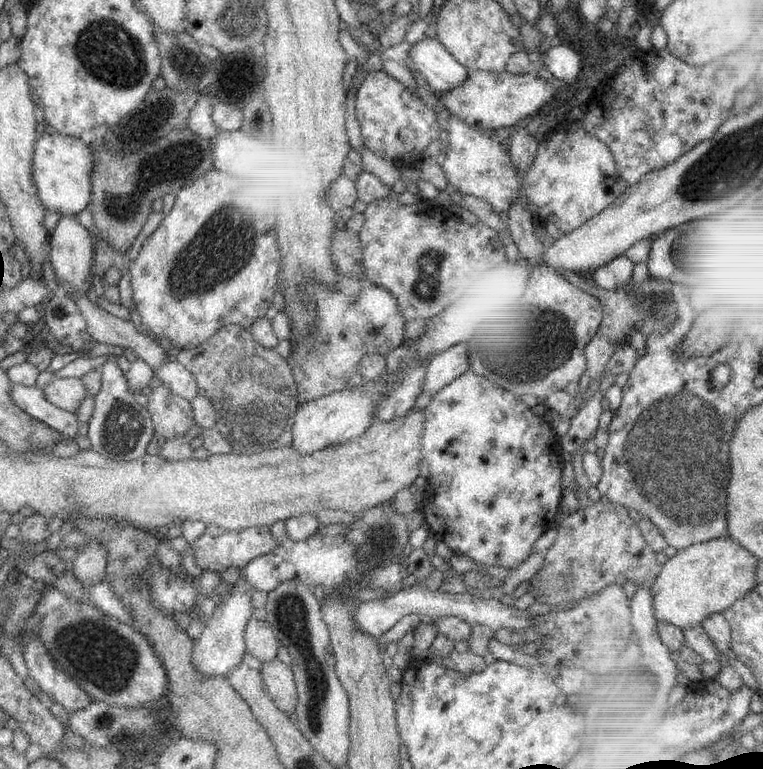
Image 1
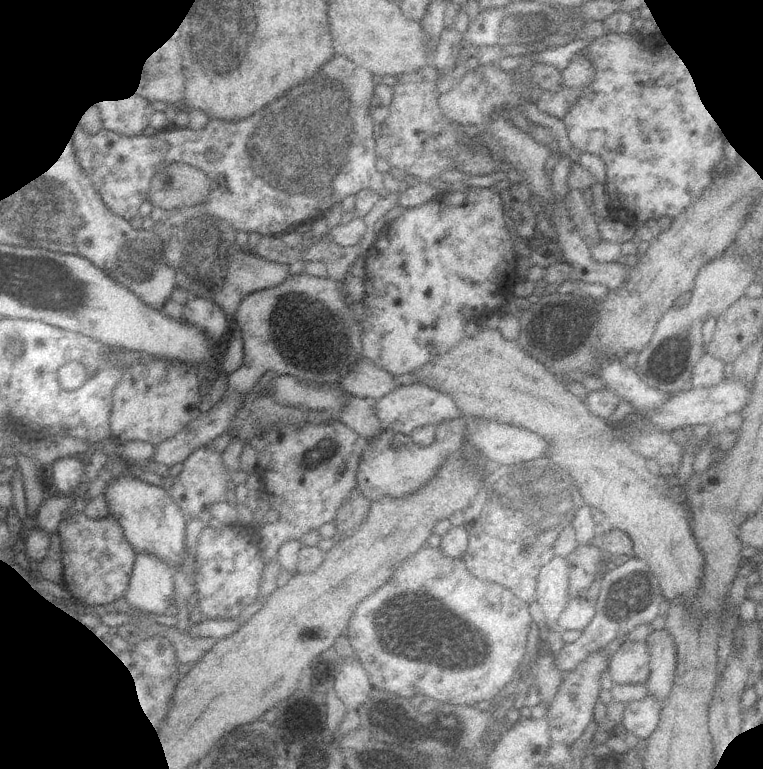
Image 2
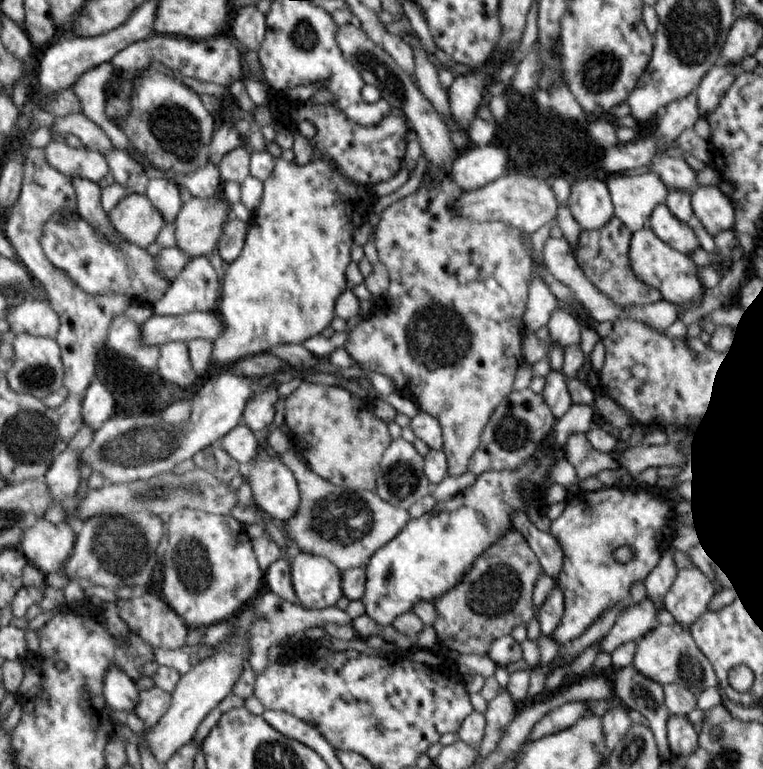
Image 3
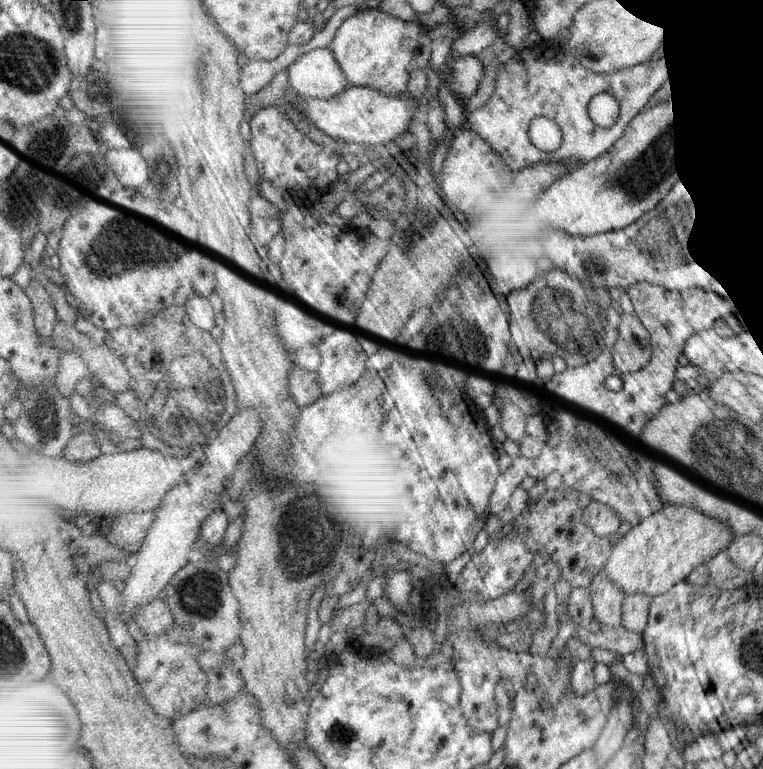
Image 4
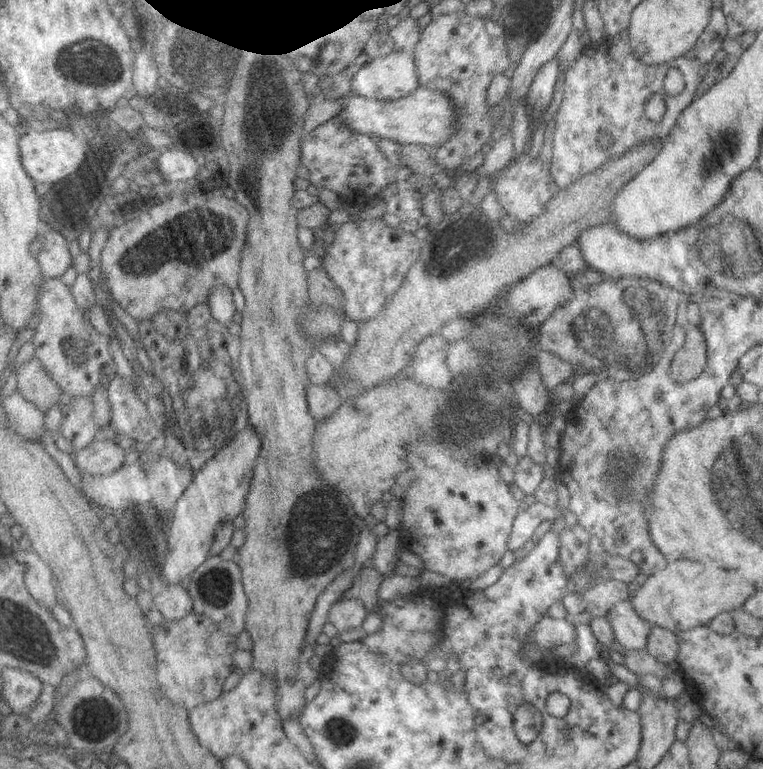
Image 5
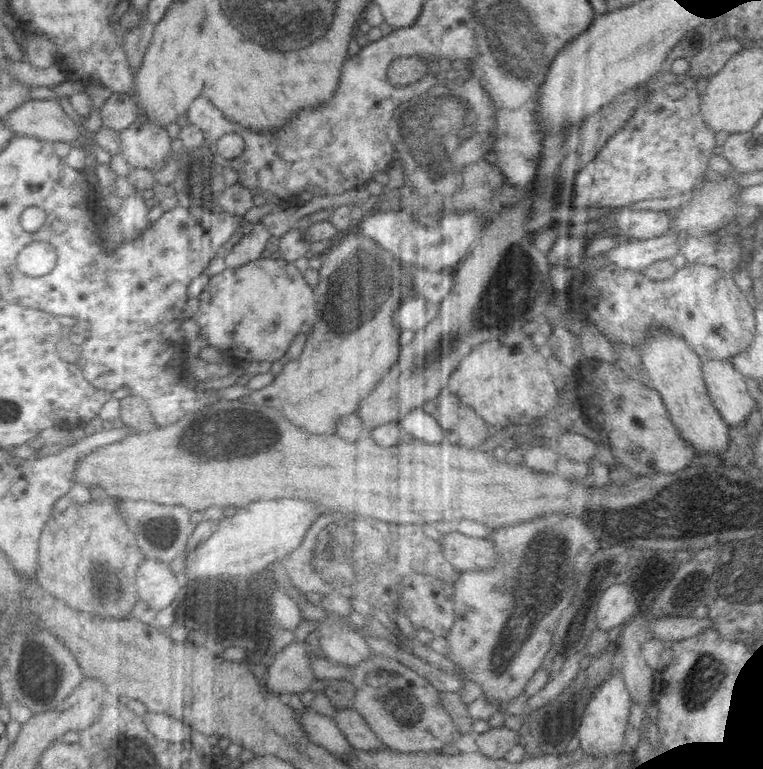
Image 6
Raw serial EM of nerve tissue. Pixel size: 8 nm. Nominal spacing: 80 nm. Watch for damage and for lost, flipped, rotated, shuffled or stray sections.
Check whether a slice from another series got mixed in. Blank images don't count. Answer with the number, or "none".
3

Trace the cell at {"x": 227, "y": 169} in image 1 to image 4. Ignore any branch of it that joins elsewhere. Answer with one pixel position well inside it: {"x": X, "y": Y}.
{"x": 129, "y": 168}

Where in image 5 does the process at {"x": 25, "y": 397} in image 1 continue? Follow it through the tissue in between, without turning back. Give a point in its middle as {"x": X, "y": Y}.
{"x": 31, "y": 423}

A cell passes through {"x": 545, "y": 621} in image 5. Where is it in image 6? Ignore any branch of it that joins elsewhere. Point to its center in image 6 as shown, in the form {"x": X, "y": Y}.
{"x": 132, "y": 215}

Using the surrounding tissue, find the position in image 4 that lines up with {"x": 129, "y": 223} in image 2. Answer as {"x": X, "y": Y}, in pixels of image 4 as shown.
{"x": 624, "y": 284}

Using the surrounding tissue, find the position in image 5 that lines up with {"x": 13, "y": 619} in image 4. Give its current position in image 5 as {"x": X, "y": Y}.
{"x": 53, "y": 613}

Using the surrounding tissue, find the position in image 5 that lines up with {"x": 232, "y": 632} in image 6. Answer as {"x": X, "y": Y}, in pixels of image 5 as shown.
{"x": 127, "y": 524}

